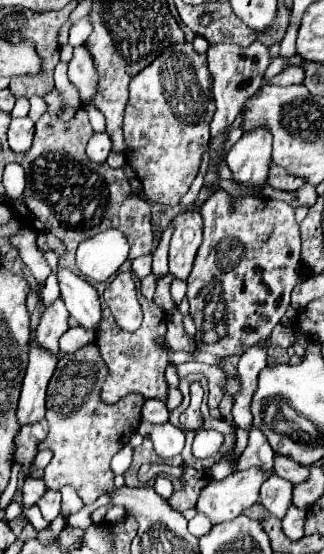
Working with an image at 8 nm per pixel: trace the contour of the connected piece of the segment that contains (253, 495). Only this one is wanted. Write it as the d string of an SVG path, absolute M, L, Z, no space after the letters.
M246 469L222 481L210 481L200 493L196 511L208 515L212 523L232 521L244 509L258 503L260 485L268 477L270 473L260 473L260 469Z

